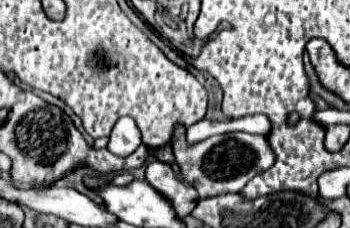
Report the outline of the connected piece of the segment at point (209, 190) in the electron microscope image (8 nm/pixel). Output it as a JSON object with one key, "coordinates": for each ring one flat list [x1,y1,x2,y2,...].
{"coordinates":[[176,125,171,144,182,181,190,183,198,191,200,199,224,193,238,193,252,177,256,177,260,171,266,171,274,163,274,153,270,151,264,135,222,133,212,135,200,143,188,145,186,128,183,125]]}

